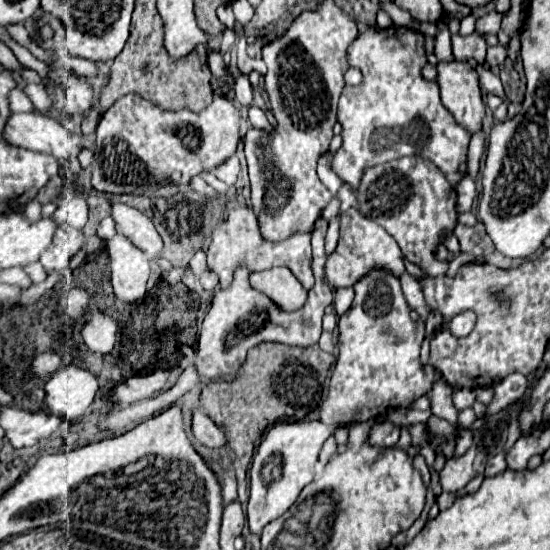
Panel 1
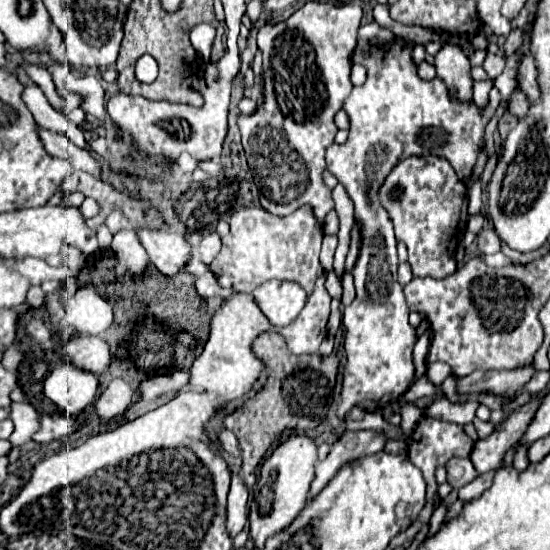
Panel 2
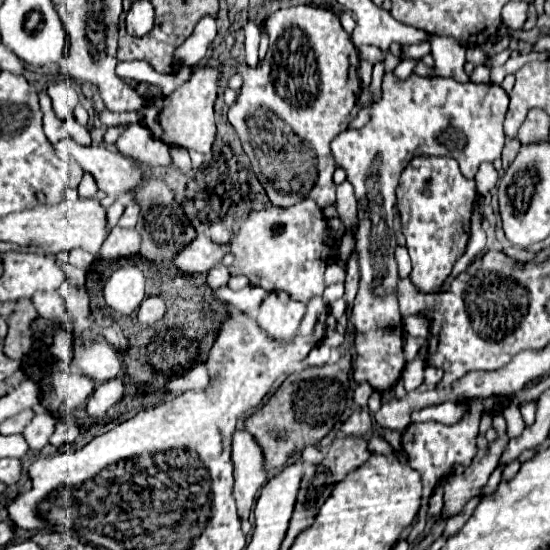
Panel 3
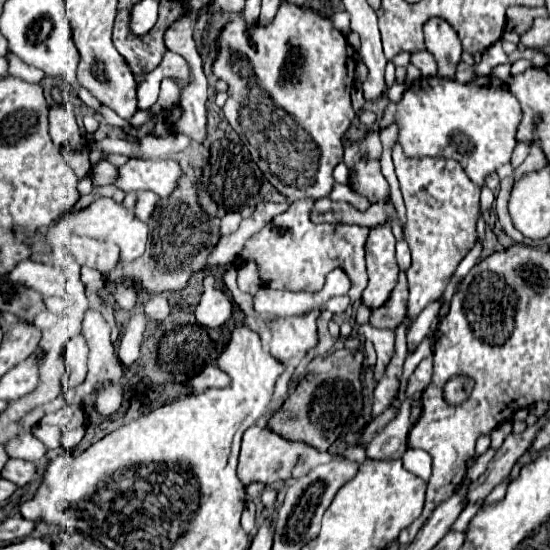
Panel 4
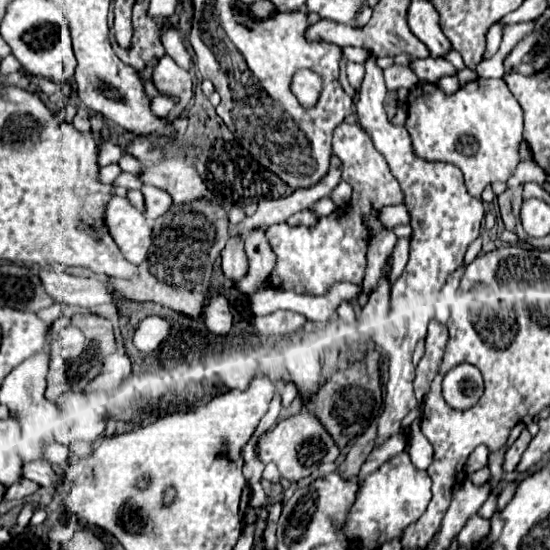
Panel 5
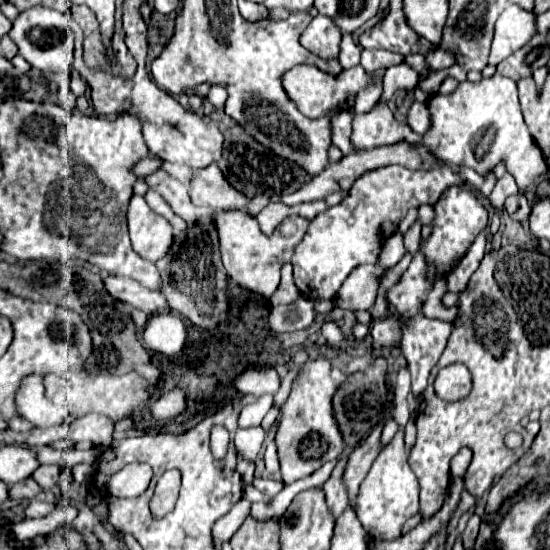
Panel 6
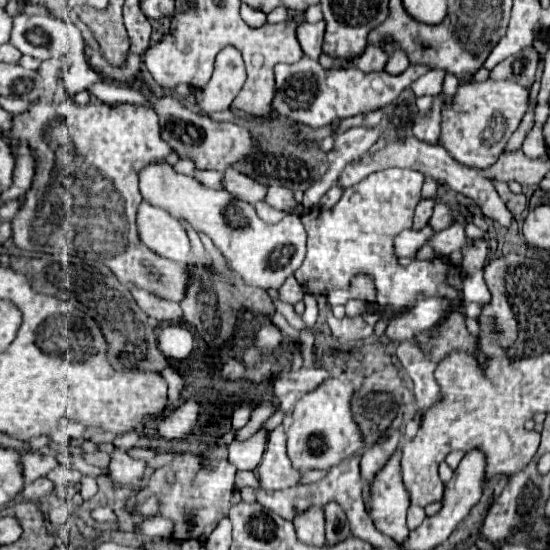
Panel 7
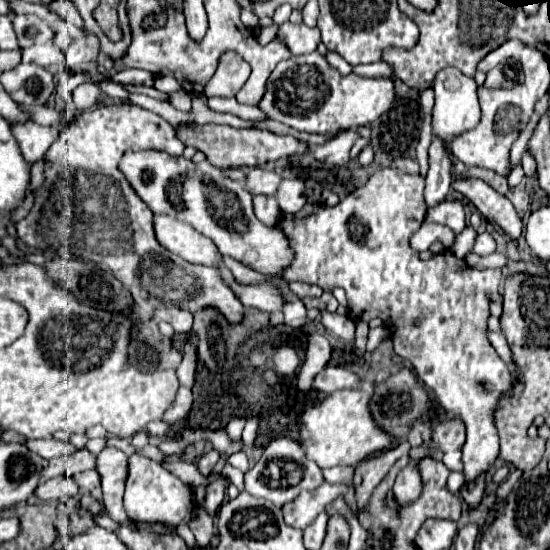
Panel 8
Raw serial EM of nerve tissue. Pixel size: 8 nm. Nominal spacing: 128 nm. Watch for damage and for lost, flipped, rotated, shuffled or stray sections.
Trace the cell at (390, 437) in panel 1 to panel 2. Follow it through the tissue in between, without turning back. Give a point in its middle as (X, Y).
(355, 445)

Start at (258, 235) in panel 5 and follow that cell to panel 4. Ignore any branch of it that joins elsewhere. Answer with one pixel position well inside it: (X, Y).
(249, 282)

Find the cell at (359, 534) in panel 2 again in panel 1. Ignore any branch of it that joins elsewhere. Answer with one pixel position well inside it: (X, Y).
(377, 493)

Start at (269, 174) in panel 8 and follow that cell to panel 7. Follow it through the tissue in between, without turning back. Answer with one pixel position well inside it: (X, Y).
(245, 188)

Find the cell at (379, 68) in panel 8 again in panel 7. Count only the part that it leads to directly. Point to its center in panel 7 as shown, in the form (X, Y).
(398, 63)

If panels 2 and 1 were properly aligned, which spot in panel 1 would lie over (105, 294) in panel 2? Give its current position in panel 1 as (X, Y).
(105, 294)

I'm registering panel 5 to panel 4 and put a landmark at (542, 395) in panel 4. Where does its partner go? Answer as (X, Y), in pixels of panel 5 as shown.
(547, 394)

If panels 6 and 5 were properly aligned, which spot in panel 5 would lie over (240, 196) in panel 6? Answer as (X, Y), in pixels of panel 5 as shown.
(235, 197)

